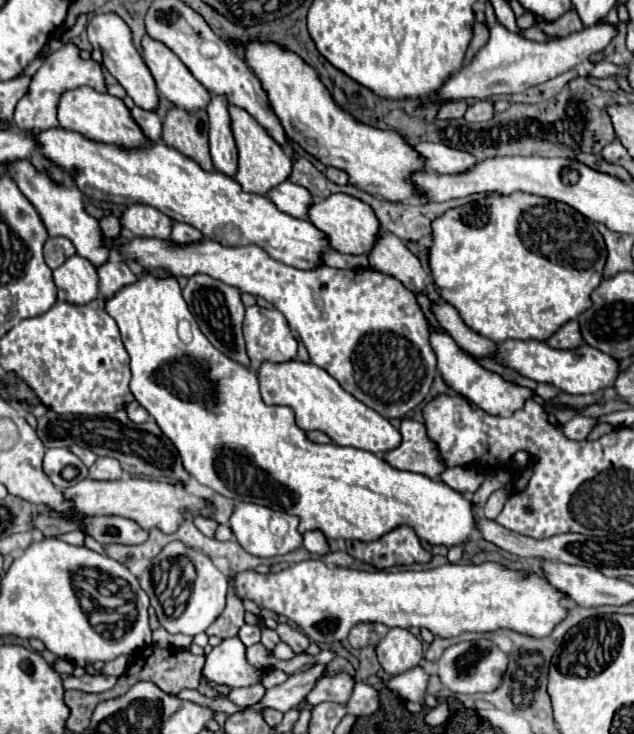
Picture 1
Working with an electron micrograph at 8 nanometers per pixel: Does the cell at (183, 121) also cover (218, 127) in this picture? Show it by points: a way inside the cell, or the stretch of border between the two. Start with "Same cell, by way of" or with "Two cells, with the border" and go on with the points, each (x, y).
Two cells, with the border (206, 109), (209, 117), (208, 139), (210, 144), (210, 155), (212, 158), (214, 171)

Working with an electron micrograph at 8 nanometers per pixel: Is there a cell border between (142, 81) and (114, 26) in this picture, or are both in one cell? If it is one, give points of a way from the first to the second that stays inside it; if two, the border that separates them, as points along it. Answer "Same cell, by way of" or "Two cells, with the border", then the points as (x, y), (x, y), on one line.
Same cell, by way of (120, 58)

